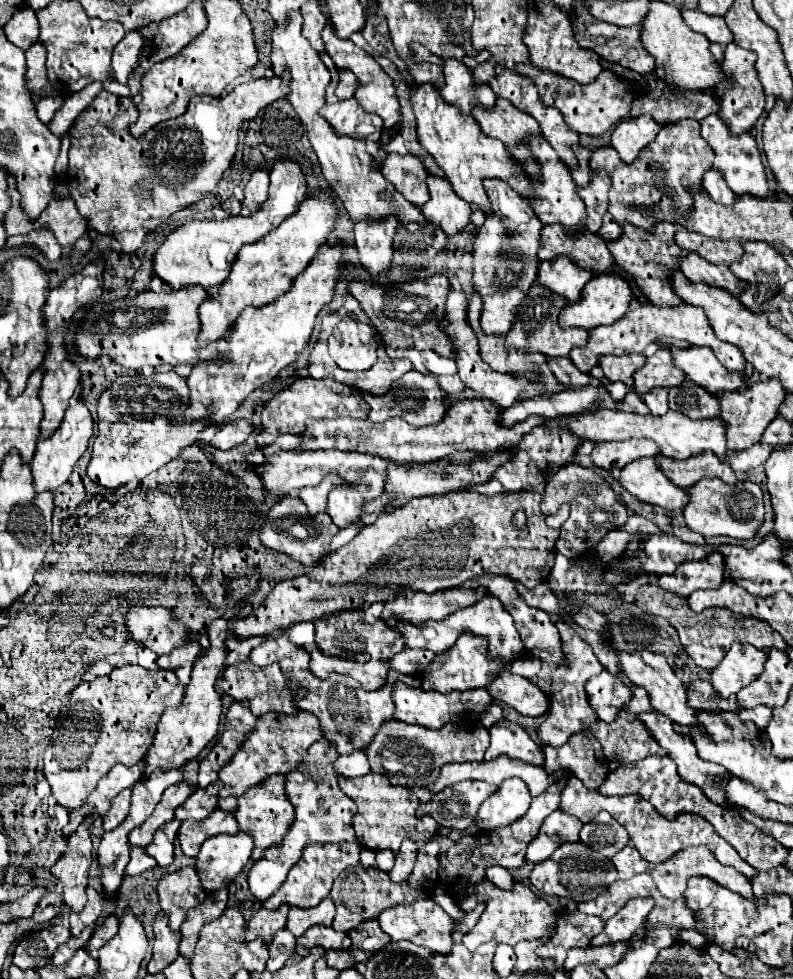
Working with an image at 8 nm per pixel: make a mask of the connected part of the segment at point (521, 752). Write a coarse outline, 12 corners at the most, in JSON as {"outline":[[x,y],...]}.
{"outline":[[516,722],[490,728],[484,758],[542,766],[542,748]]}

